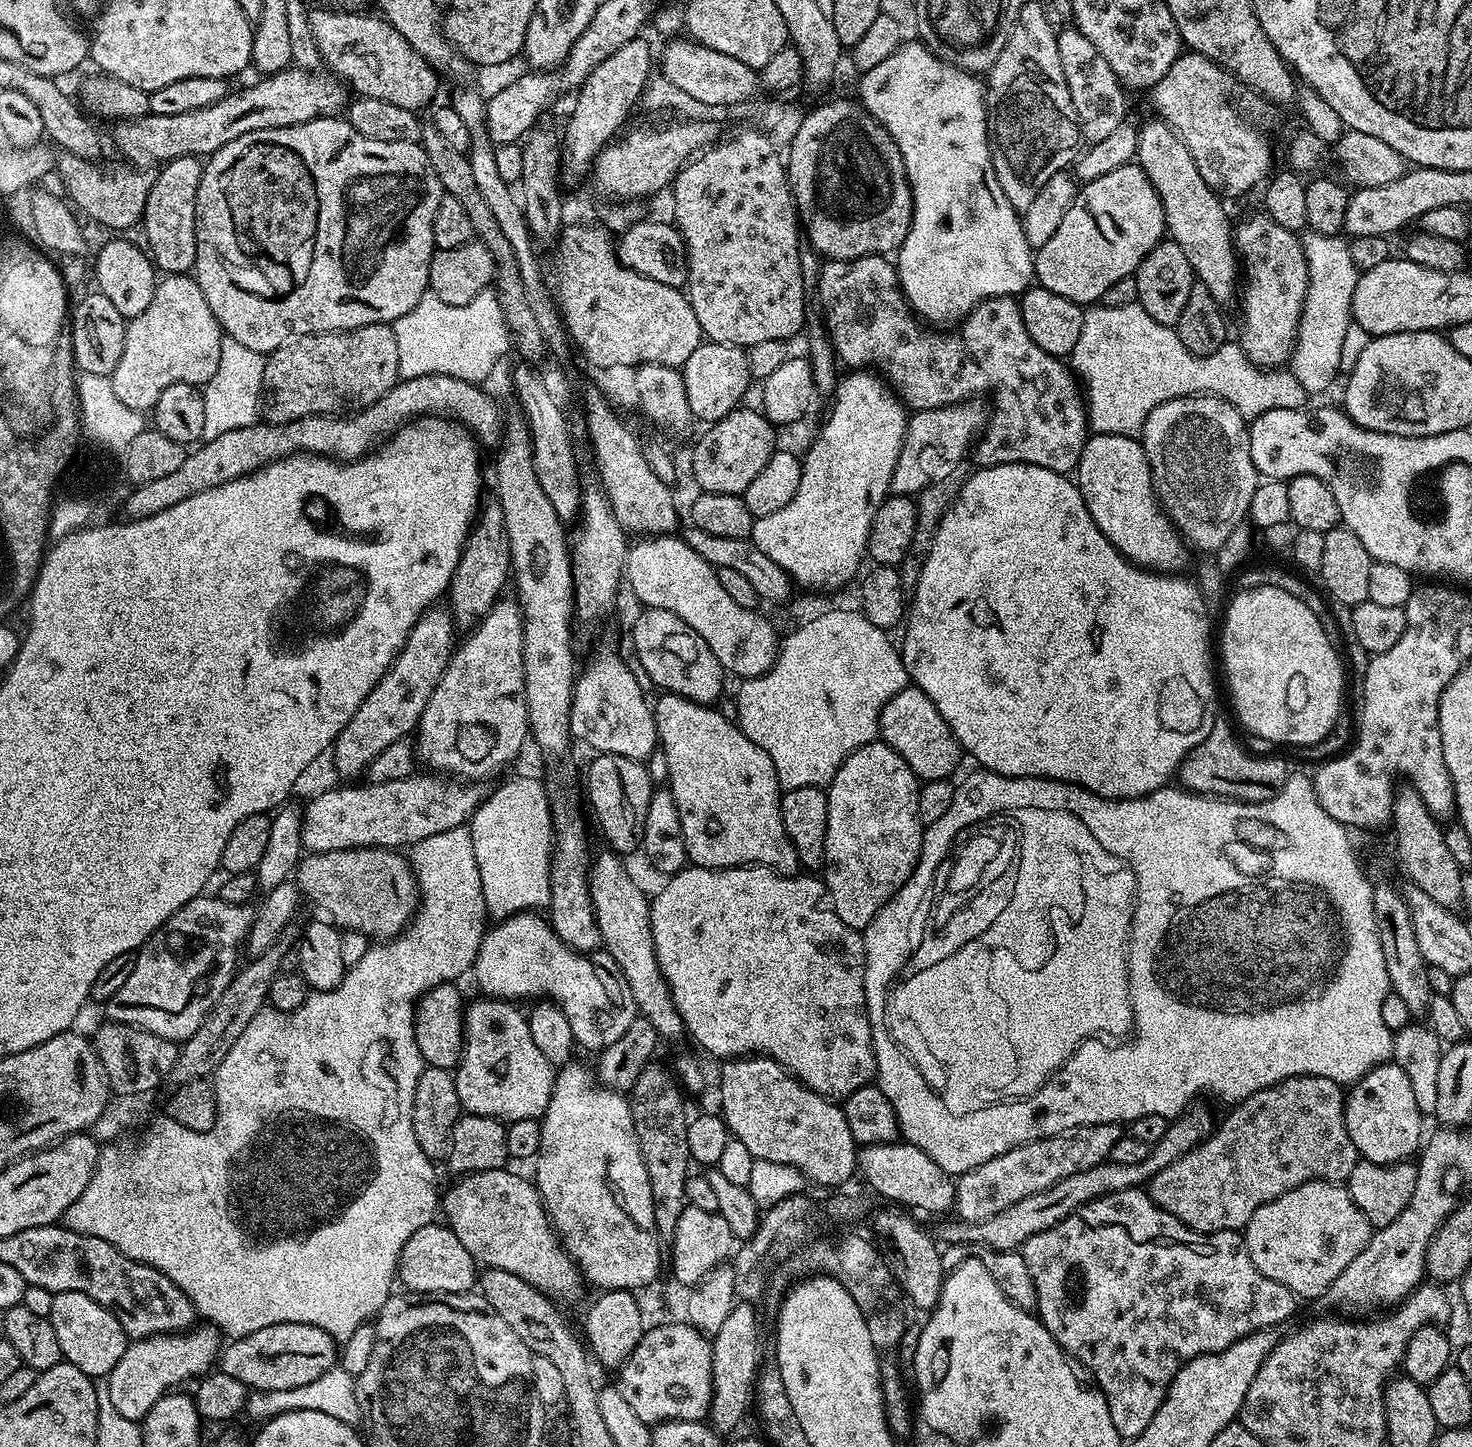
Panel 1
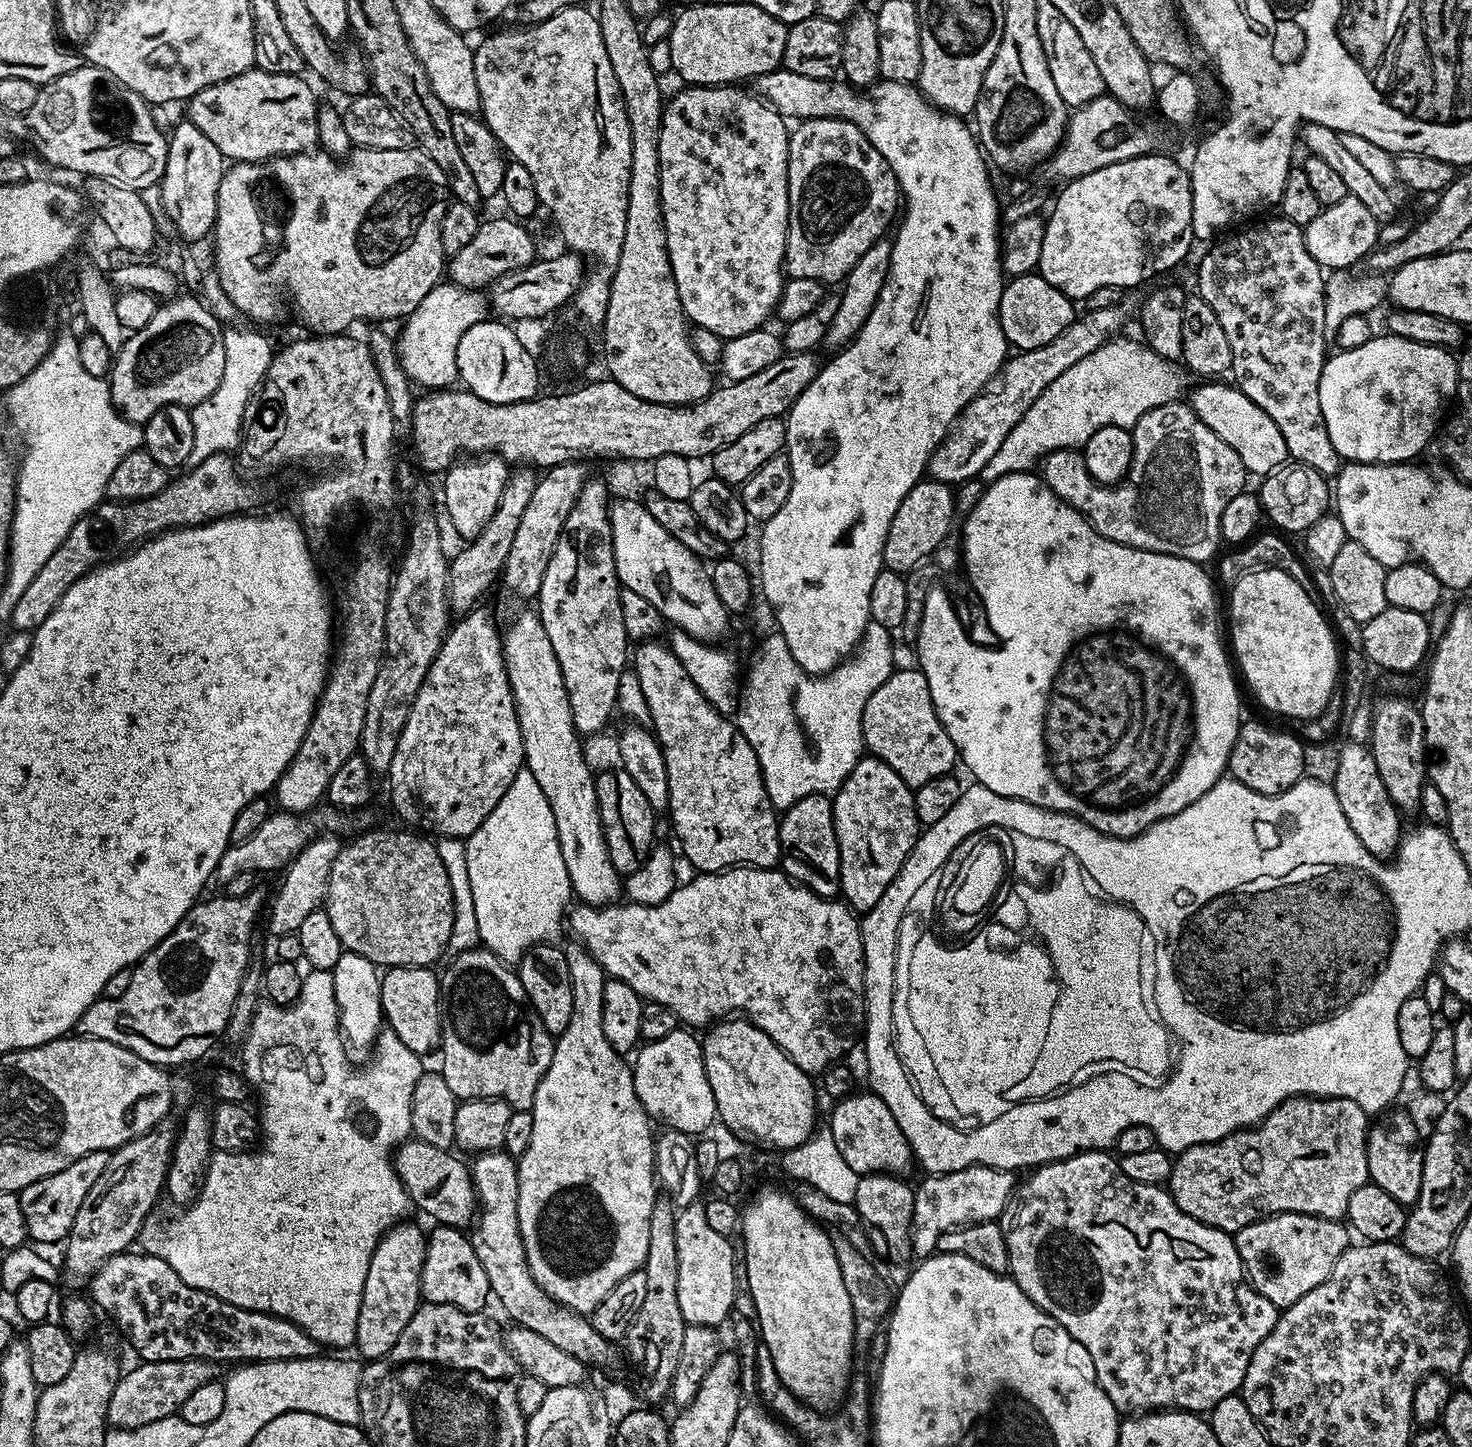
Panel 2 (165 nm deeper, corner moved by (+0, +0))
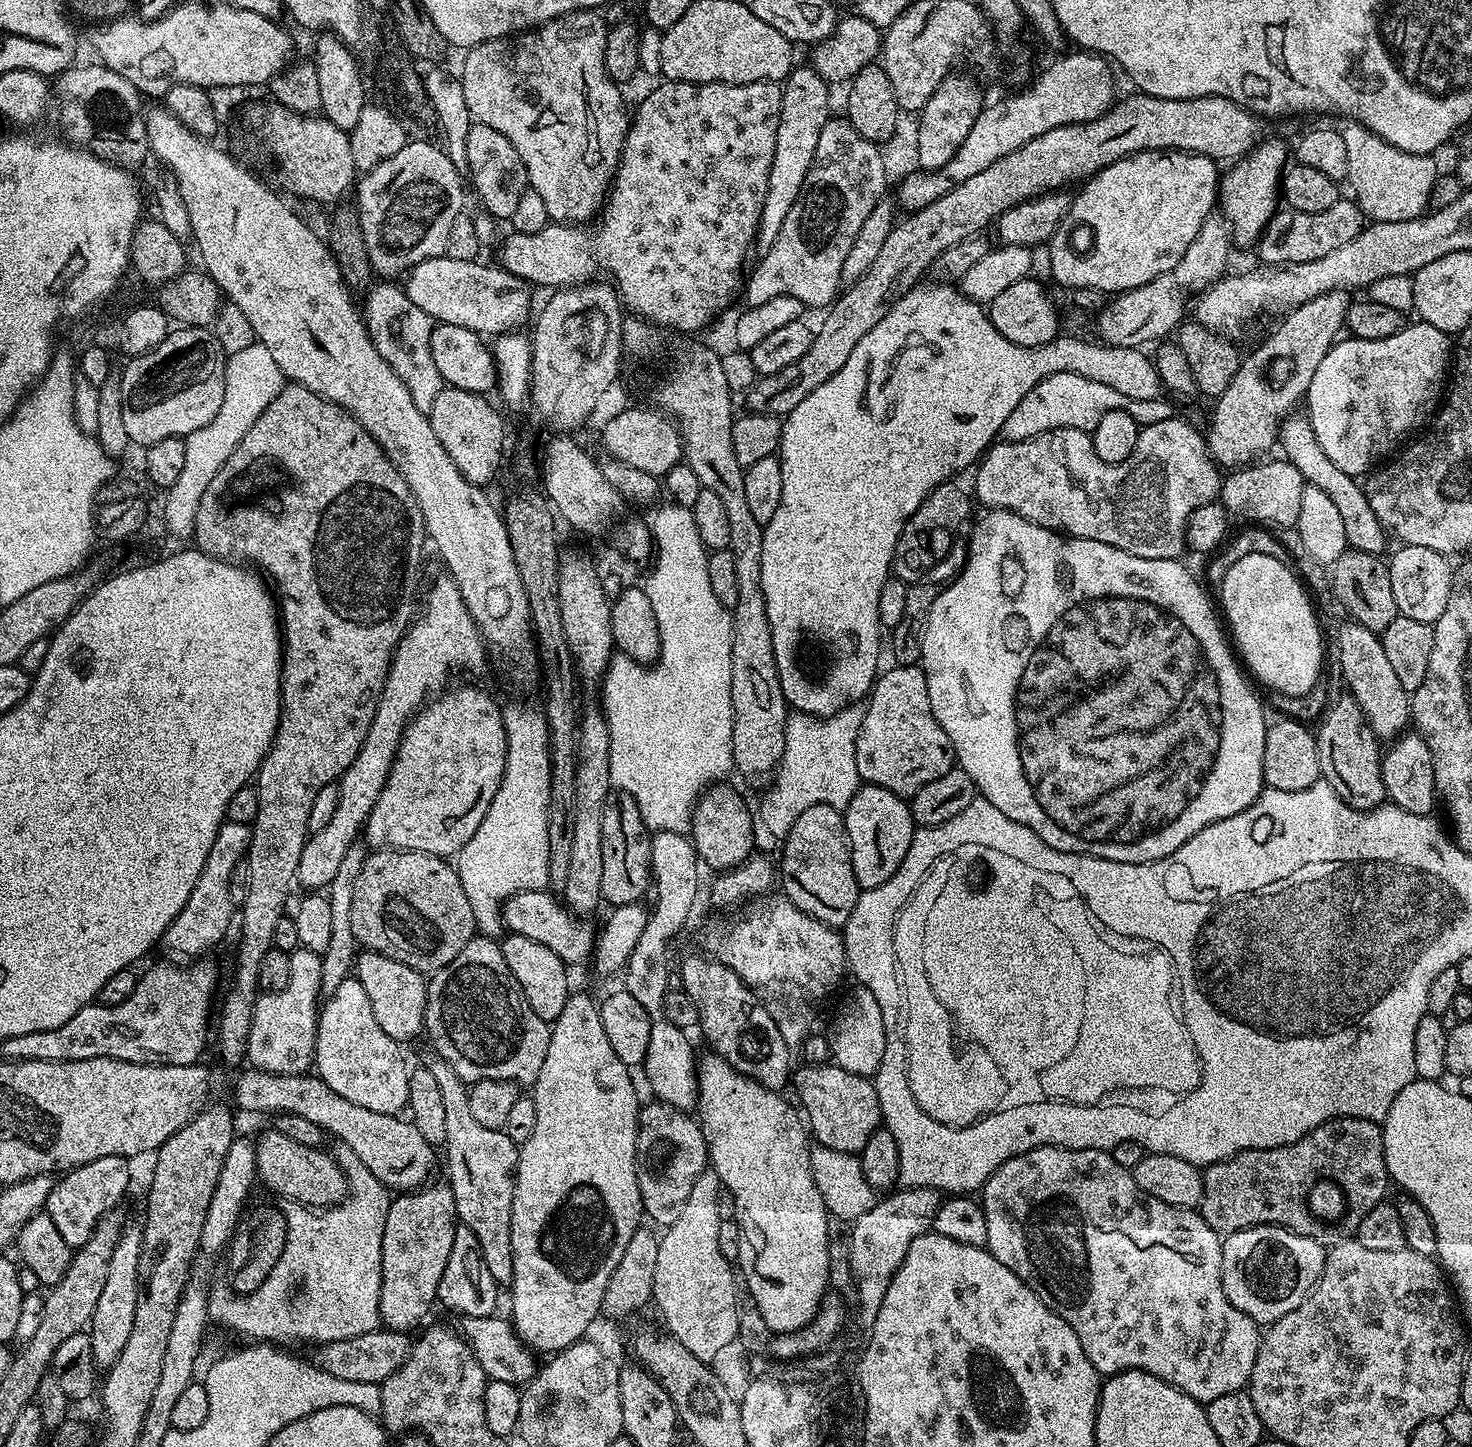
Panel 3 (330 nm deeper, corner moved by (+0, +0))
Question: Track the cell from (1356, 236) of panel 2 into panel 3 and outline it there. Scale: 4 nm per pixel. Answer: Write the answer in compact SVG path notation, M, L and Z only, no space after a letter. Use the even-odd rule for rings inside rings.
M1341 198L1330 210L1322 210L1322 214L1302 214L1291 210L1278 210L1270 218L1260 235L1254 252L1260 255L1259 263L1264 266L1283 266L1286 264L1301 264L1302 262L1314 262L1314 258L1322 258L1324 254L1330 254L1330 250L1338 250L1338 246L1346 246L1366 226L1366 219L1360 213L1361 205L1352 198Z

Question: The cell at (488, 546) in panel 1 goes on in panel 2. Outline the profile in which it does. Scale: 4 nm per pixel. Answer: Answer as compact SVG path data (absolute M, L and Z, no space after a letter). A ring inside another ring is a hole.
M476 454L471 458L457 459L456 463L443 473L444 508L452 519L452 528L464 539L471 542L476 539L490 518L494 518L494 510L498 510L498 502L502 498L502 490L510 475L510 465L501 456L495 454Z

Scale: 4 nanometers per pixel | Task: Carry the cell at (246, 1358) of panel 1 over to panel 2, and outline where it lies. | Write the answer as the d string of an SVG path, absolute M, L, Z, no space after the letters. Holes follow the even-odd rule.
M186 1358L185 1360L163 1360L162 1362L137 1363L137 1368L132 1368L121 1375L120 1380L114 1386L114 1394L110 1394L110 1406L108 1407L108 1423L112 1428L137 1428L148 1426L150 1422L158 1422L167 1416L175 1416L180 1411L182 1402L198 1390L198 1386L206 1386L206 1382L217 1379L221 1374L219 1363L211 1360L199 1360L198 1358Z

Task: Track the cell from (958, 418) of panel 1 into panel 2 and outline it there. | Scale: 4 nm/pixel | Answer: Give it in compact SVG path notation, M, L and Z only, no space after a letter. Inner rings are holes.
M1123 303L1099 308L1093 312L1085 311L1077 315L1070 326L1054 342L1046 342L1046 346L1038 346L1038 350L1029 352L1017 351L1009 355L998 373L998 382L983 392L979 392L966 407L960 411L960 418L952 425L946 438L934 450L928 462L927 475L933 480L940 480L944 484L959 486L965 480L979 477L980 471L994 458L998 446L1002 446L1002 438L1018 426L1022 414L1034 406L1038 394L1054 382L1054 378L1066 374L1074 362L1082 362L1086 354L1098 350L1098 346L1113 339L1116 332L1124 324Z

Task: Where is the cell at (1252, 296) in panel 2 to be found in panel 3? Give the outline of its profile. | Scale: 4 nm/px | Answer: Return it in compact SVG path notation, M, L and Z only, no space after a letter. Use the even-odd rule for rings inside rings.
M1291 414L1285 417L1280 426L1278 448L1281 448L1283 459L1290 461L1298 470L1298 474L1304 476L1305 481L1320 490L1326 490L1338 506L1338 514L1342 514L1342 522L1346 525L1346 538L1349 548L1357 548L1363 552L1383 553L1385 528L1378 522L1374 510L1370 510L1370 502L1366 498L1361 481L1355 476L1346 474L1346 470L1338 470L1326 450L1318 446L1318 438L1314 434L1314 426L1308 420L1307 415Z

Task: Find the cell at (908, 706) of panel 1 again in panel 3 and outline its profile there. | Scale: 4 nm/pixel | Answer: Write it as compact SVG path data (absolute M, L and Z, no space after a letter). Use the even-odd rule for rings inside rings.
M919 663L896 664L889 672L881 671L872 685L866 703L868 709L862 718L862 730L858 730L856 743L856 761L861 781L866 784L877 784L894 794L910 798L926 782L934 782L934 778L942 778L946 770L954 766L954 753L950 738L946 738L946 730L938 726L938 718L934 718L934 710L930 710L930 694L926 690L926 674Z

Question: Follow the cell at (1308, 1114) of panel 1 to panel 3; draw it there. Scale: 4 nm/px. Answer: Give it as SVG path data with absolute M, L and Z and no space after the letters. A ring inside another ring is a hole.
M1340 1116L1310 1130L1298 1142L1277 1148L1246 1150L1229 1160L1209 1164L1203 1169L1204 1185L1198 1209L1200 1217L1221 1237L1238 1230L1273 1224L1314 1238L1319 1244L1331 1246L1346 1240L1346 1232L1358 1230L1362 1218L1385 1199L1390 1177L1384 1157L1384 1134L1374 1120ZM1329 1180L1342 1196L1342 1206L1352 1200L1350 1216L1338 1212L1326 1218L1312 1209L1312 1191Z

